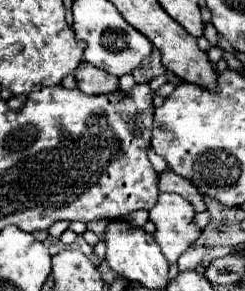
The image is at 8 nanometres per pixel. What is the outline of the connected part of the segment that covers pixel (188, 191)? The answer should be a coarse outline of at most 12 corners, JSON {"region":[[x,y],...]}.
{"region":[[170,169],[158,175],[158,189],[182,195],[194,211],[206,211],[198,189]]}

